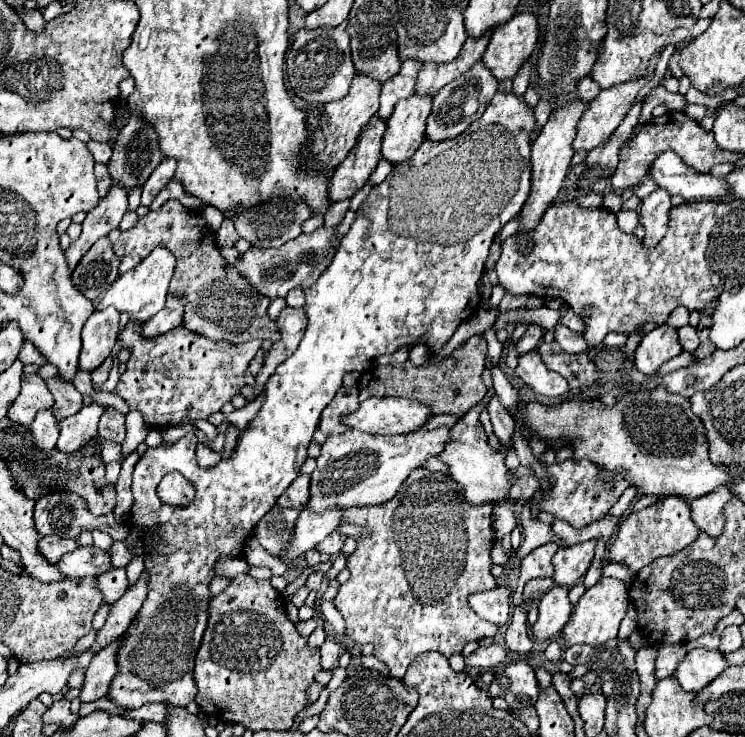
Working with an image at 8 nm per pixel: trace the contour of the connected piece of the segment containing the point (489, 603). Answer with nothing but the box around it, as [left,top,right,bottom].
[468,584,510,626]

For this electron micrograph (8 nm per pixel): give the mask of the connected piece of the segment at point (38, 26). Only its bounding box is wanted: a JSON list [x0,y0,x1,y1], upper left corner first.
[16,8,44,32]

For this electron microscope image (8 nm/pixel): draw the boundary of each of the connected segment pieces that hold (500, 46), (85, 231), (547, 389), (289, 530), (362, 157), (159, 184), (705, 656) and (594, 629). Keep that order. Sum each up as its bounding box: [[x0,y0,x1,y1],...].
[[482,12,538,80],[66,182,128,272],[516,350,568,398],[254,506,300,558],[328,116,386,202],[142,158,176,206],[676,648,728,692],[562,578,628,648]]

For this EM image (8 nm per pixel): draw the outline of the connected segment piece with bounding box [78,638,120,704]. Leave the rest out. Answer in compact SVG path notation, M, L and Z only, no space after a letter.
M114 640L110 646L100 650L92 660L90 666L86 668L84 674L84 684L80 688L80 702L94 702L102 696L108 694L108 684L112 682L112 676L116 676L116 644L120 642Z

